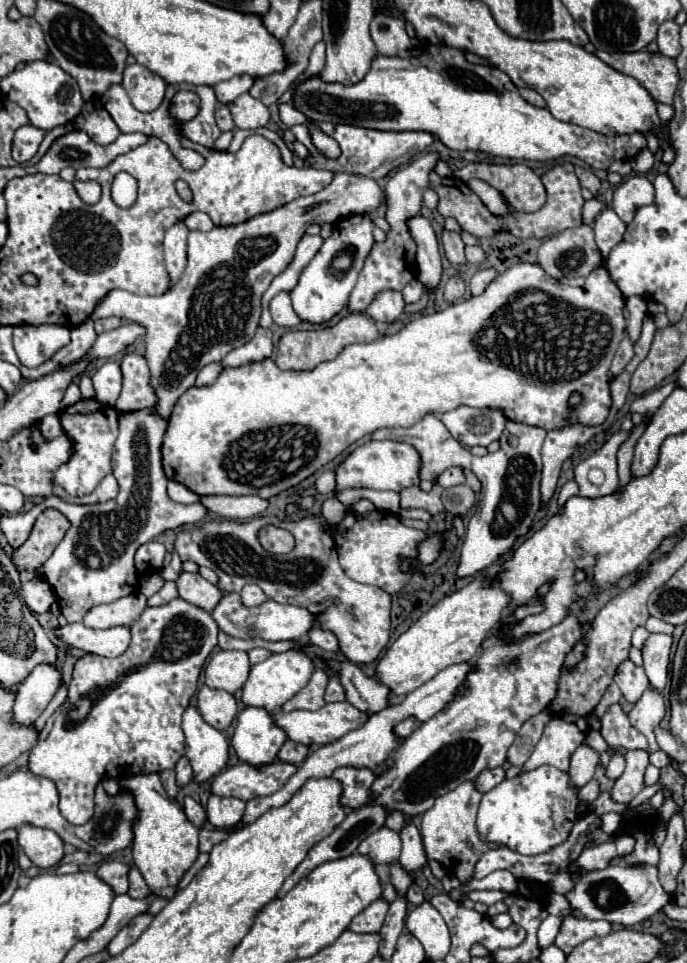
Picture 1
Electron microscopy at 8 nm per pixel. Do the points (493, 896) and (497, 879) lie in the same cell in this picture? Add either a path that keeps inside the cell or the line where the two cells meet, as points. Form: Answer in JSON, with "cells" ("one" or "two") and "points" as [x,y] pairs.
{"cells":"two","points":[[463,896],[472,891],[483,890],[504,890],[508,891],[508,893],[511,894]]}

